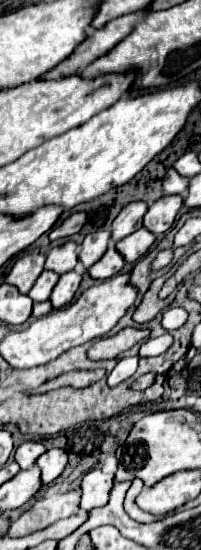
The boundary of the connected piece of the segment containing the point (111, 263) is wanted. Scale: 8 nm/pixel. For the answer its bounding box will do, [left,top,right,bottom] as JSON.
[89,245,125,279]

